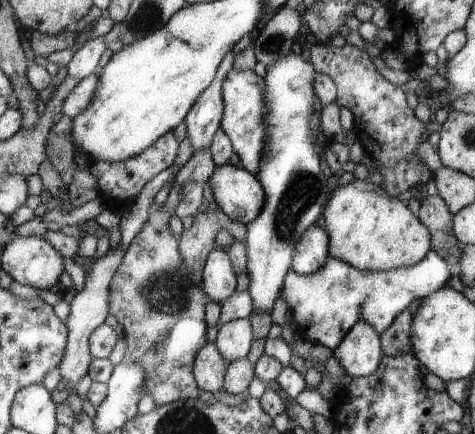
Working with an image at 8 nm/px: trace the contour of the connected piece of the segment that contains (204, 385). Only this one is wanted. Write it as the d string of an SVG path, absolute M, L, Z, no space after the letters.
M215 344L204 345L194 362L195 381L199 390L213 393L222 390L227 366Z

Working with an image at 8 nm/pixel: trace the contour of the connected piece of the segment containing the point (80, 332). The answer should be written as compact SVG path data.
M119 243L117 248L113 248L100 258L93 261L90 269L85 271L85 284L81 291L77 291L70 302L70 314L68 320L68 344L66 352L63 354L63 360L60 361L59 368L61 378L65 378L67 387L72 387L80 378L86 376L93 356L91 355L88 338L90 334L104 324L109 313L109 286L113 279L116 269L120 266L125 252Z

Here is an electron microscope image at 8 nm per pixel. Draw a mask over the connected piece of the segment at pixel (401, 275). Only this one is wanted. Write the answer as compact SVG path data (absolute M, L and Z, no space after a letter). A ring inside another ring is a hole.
M433 248L416 265L387 271L360 270L340 259L328 257L325 265L315 273L299 275L296 271L288 272L281 297L291 309L298 336L334 350L360 321L373 326L381 334L414 299L423 299L445 287L451 274L456 272L459 272L458 267L449 265Z

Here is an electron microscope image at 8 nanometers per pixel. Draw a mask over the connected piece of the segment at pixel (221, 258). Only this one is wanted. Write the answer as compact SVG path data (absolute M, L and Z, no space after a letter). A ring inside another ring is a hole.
M214 248L203 268L201 286L210 301L222 304L236 292L236 278L226 249Z

